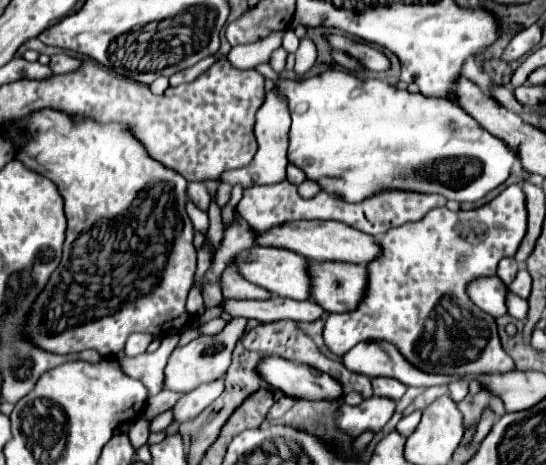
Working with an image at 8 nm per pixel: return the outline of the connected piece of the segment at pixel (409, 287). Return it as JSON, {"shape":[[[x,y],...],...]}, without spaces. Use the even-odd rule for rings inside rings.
{"shape":[[[516,183],[516,185],[510,185],[506,187],[496,199],[492,199],[490,203],[478,207],[478,209],[472,209],[472,211],[460,211],[460,213],[452,213],[450,209],[446,207],[440,207],[440,209],[432,209],[424,219],[420,221],[414,221],[414,223],[408,223],[404,227],[398,227],[398,229],[390,229],[384,237],[380,237],[380,245],[384,249],[384,253],[372,261],[368,265],[368,291],[366,291],[366,297],[364,301],[360,303],[358,309],[350,311],[350,313],[330,313],[328,319],[326,319],[326,325],[324,325],[324,343],[326,347],[342,357],[344,353],[348,353],[354,345],[358,345],[360,341],[388,341],[392,345],[396,345],[396,349],[400,349],[400,353],[412,363],[416,365],[418,369],[424,369],[426,373],[444,373],[444,375],[480,375],[480,373],[508,373],[508,371],[514,371],[514,361],[512,357],[502,349],[502,343],[500,343],[500,337],[498,337],[498,327],[496,327],[496,319],[484,311],[480,311],[476,307],[476,303],[468,297],[468,283],[478,279],[478,277],[486,277],[486,275],[496,275],[496,269],[498,269],[498,261],[502,257],[514,257],[522,237],[526,233],[526,207],[524,207],[524,193],[522,193],[522,185]]]}

